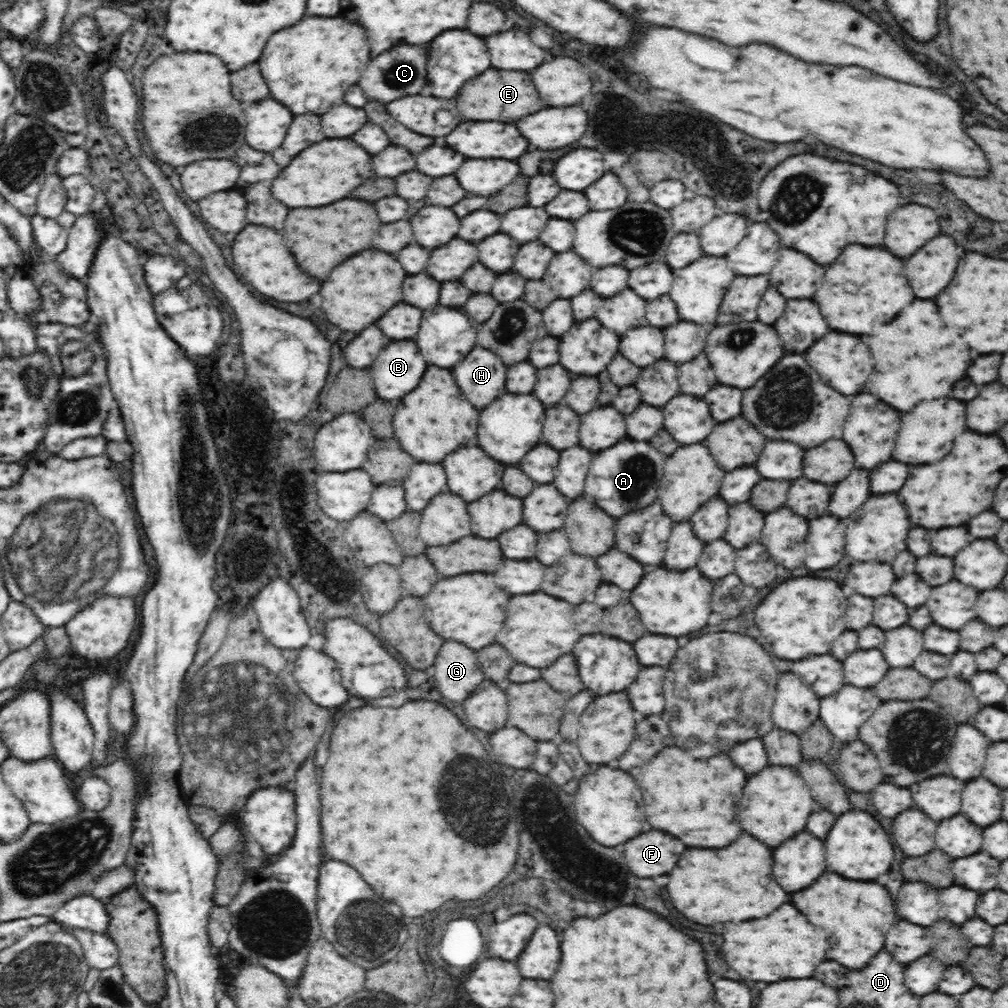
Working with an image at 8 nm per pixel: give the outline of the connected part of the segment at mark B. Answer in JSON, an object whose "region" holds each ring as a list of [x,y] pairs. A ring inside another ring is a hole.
{"region":[[[400,340],[388,344],[372,364],[374,386],[380,398],[394,400],[412,392],[424,376],[424,362],[416,342]]]}

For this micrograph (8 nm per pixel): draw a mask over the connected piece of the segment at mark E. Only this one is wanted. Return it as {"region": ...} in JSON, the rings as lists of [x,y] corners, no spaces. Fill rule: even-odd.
{"region":[[[486,70],[464,88],[456,98],[458,110],[466,120],[500,120],[500,122],[516,122],[522,116],[538,112],[538,92],[532,84],[528,72],[504,72],[504,70]]]}

